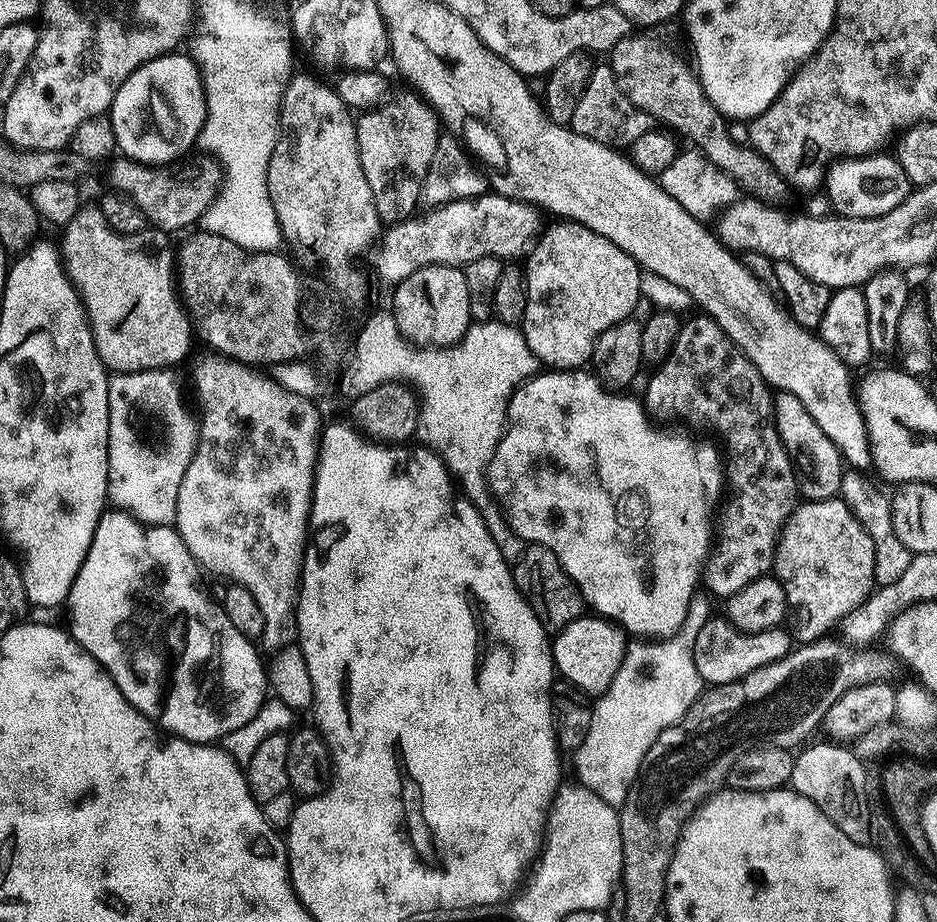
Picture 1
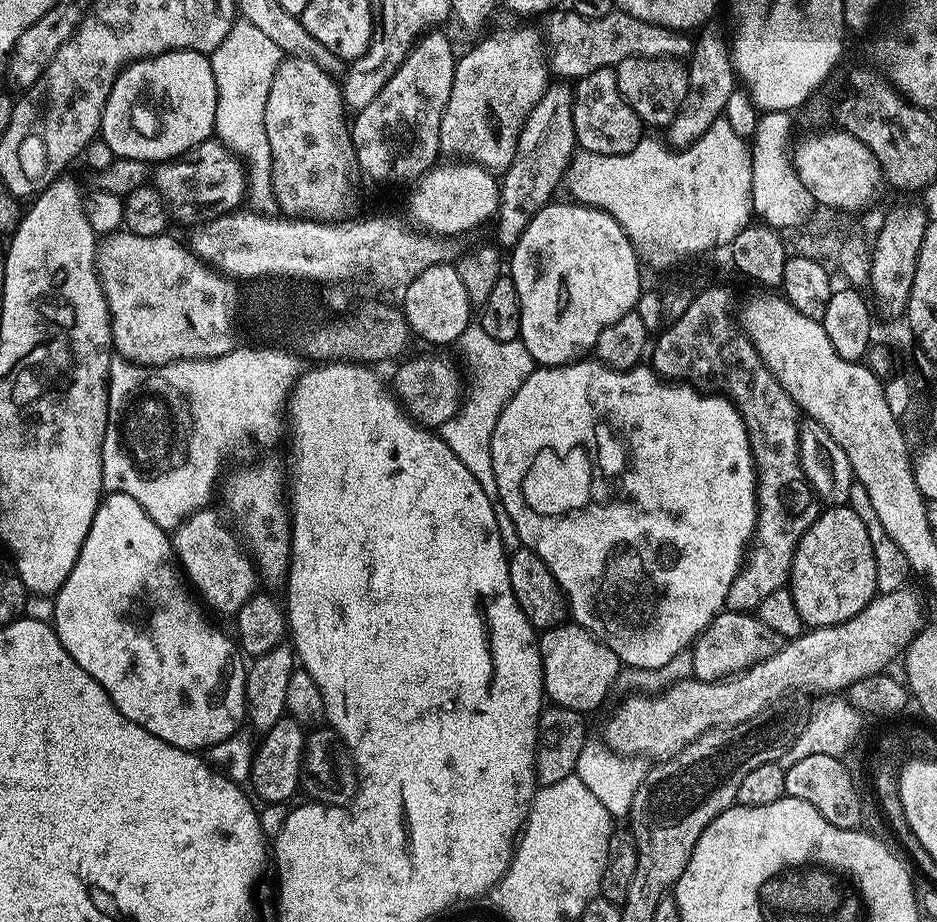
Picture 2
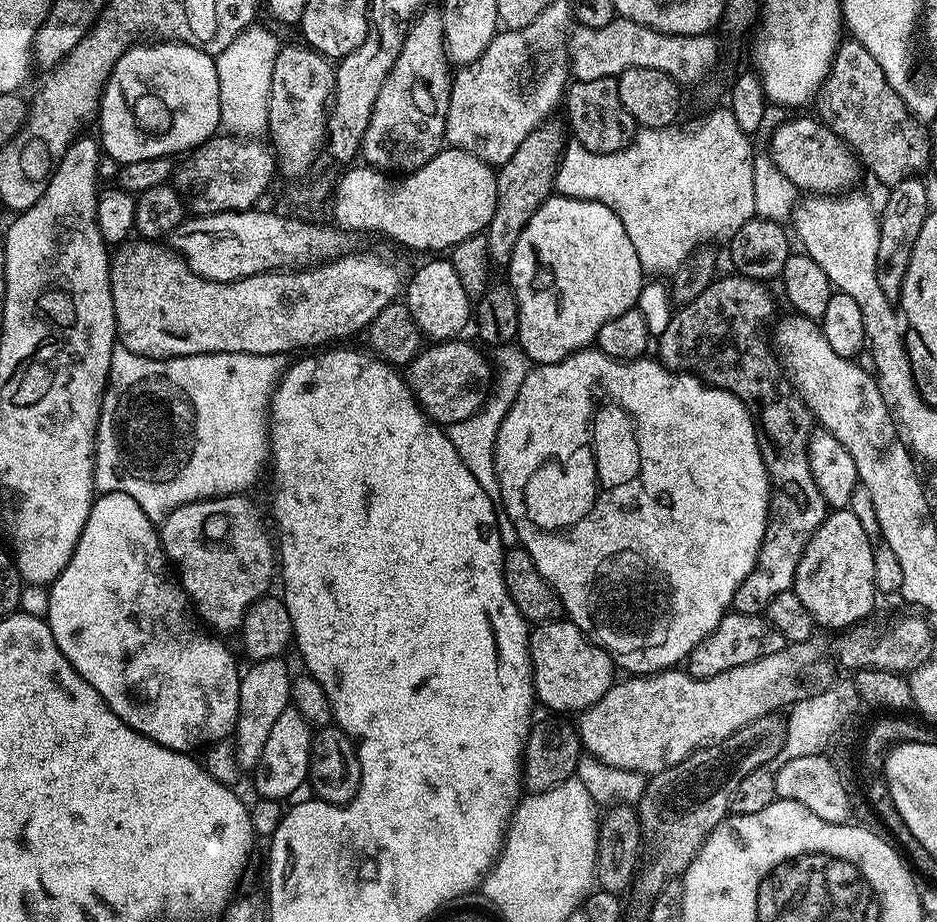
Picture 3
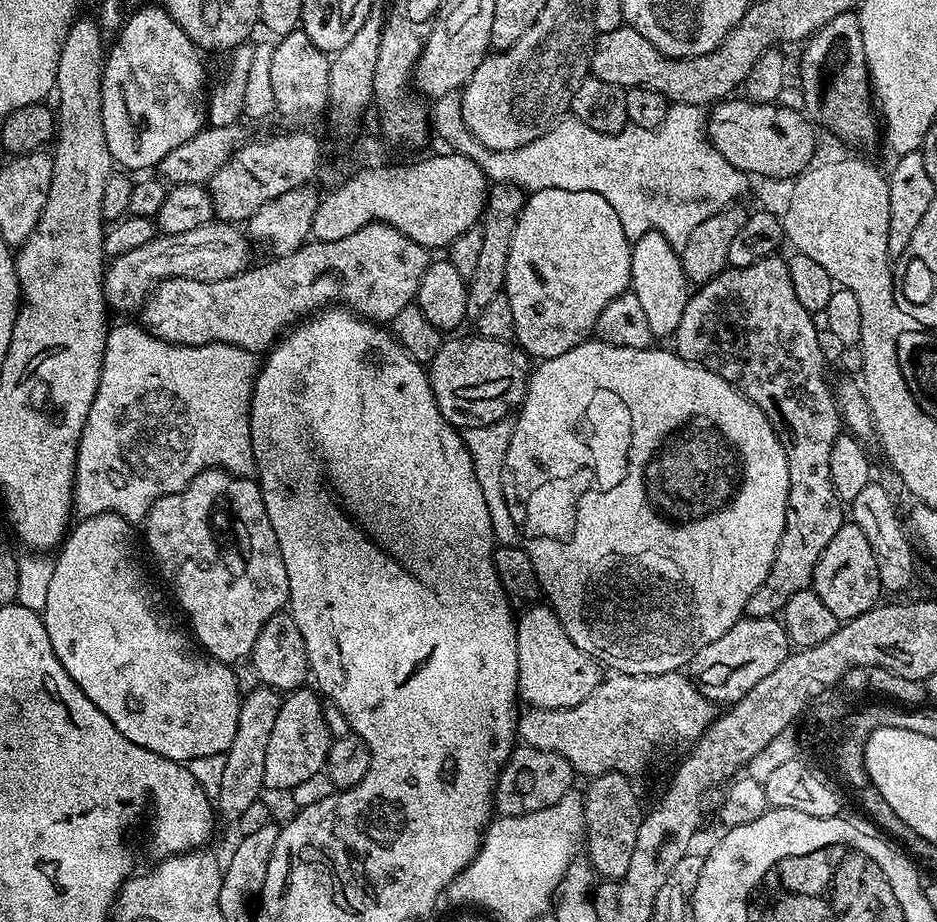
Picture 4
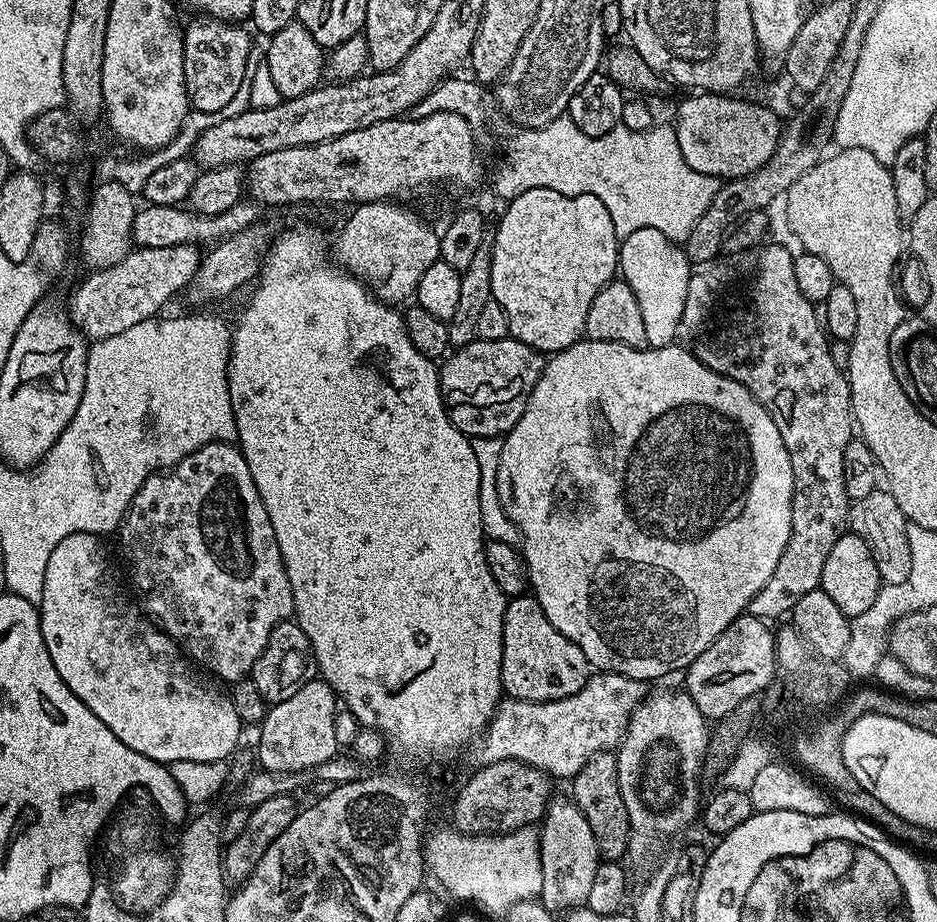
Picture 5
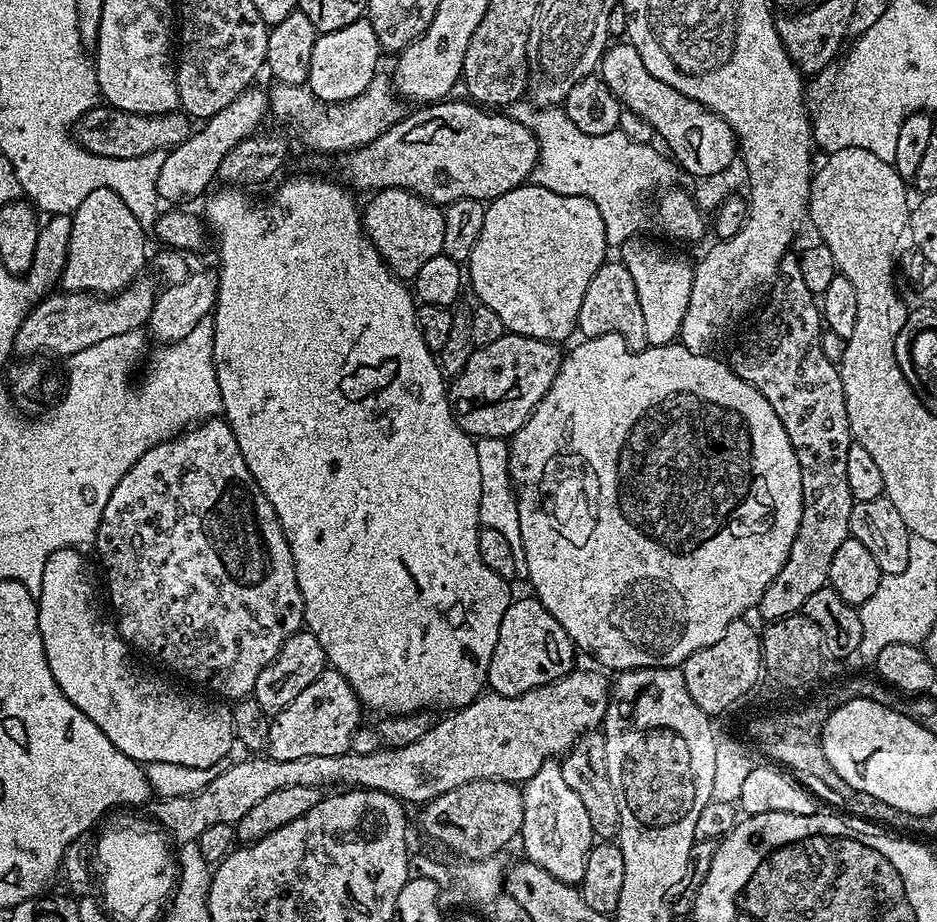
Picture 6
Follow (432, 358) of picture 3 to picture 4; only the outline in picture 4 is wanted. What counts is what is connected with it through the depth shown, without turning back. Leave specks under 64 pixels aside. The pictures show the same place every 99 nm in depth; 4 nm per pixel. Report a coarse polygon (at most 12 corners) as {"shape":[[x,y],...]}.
{"shape":[[445,339],[426,371],[453,428],[488,430],[524,403],[515,343]]}

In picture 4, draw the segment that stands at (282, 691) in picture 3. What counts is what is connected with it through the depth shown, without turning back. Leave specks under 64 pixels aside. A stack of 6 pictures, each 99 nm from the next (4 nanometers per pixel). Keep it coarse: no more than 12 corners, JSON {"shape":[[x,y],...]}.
{"shape":[[261,686],[240,701],[224,753],[221,821],[236,821],[265,791],[266,746],[281,693]]}

